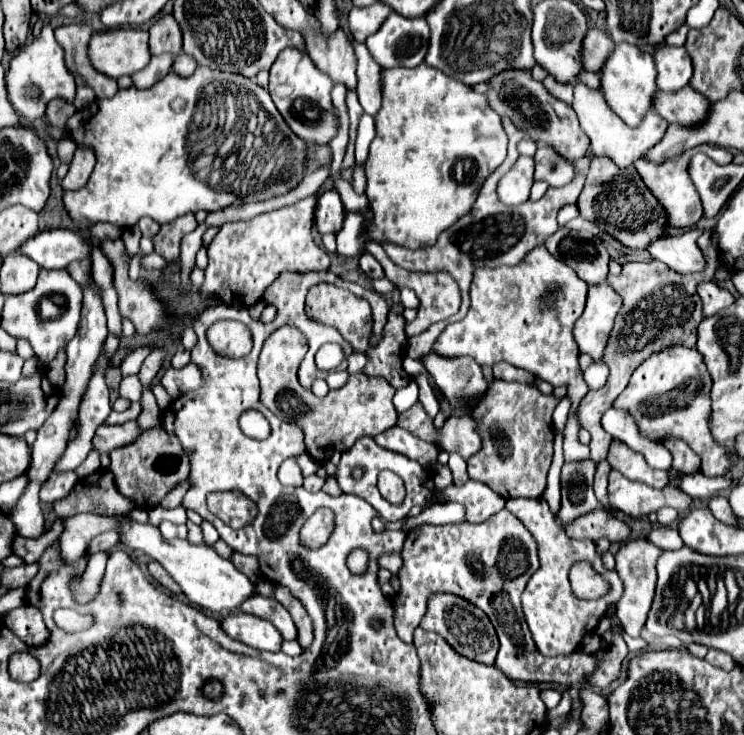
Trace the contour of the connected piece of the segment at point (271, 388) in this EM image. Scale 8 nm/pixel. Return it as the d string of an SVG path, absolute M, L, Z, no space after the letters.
M283 325L273 331L261 349L257 377L261 383L261 403L271 409L283 421L291 421L301 427L307 453L315 463L325 463L335 451L347 451L359 437L375 437L397 425L399 413L393 407L395 389L383 377L369 377L363 371L349 377L347 385L329 391L325 397L315 397L309 389L301 387L297 371L308 350L305 335L291 325Z

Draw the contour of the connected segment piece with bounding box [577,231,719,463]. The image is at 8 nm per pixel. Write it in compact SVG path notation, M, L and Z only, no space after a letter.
M705 231L699 237L699 249L705 253L705 259L709 265L701 273L691 273L691 275L679 275L673 273L667 265L659 261L649 261L649 263L625 263L623 271L619 277L609 275L609 285L623 297L623 307L615 319L615 327L609 339L609 345L605 347L603 363L609 367L609 379L607 383L597 389L589 391L585 399L581 399L581 405L577 409L577 417L583 429L591 433L591 459L593 461L603 461L607 457L609 445L611 445L611 435L603 431L601 427L601 417L603 413L613 407L613 401L623 393L623 389L629 383L629 347L631 347L631 373L647 359L651 353L663 351L673 345L685 345L685 347L695 347L697 343L697 325L705 319L701 311L701 299L695 291L699 281L711 281L717 261L719 261L719 251L717 251L717 233L715 231Z

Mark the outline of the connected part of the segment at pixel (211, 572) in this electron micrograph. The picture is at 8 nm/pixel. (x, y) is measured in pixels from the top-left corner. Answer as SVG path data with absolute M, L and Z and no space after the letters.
M123 523L119 527L121 531L121 545L131 547L131 549L141 549L155 561L159 561L165 571L175 579L175 583L181 587L185 597L197 605L203 607L211 613L237 613L241 603L257 593L257 587L249 581L247 575L235 569L235 565L229 559L223 559L215 553L213 547L207 545L191 545L189 541L181 539L163 539L157 527L149 523Z

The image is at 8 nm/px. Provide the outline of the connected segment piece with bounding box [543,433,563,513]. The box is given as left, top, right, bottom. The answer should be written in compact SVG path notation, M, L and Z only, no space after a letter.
M555 433L555 457L553 457L553 463L549 469L547 489L543 493L543 497L549 503L549 507L553 509L553 513L557 513L559 505L561 505L561 467L563 467L563 437L559 433Z

